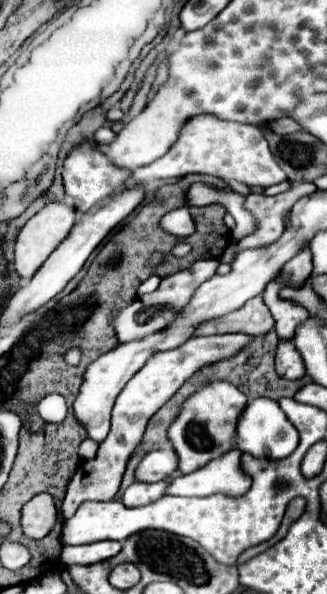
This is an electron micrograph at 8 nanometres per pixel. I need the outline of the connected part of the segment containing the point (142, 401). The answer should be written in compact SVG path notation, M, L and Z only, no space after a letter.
M222 334L222 336L196 336L186 340L182 346L166 352L156 352L138 372L130 378L130 382L124 386L120 396L116 398L114 410L112 410L112 428L108 438L100 444L98 454L94 460L80 462L74 478L68 484L66 498L62 502L62 516L68 520L74 516L76 508L86 500L112 500L118 490L122 476L126 472L126 464L136 450L136 446L142 442L146 426L150 418L182 388L186 380L192 378L200 368L216 364L220 360L228 360L242 352L254 338L248 334Z

